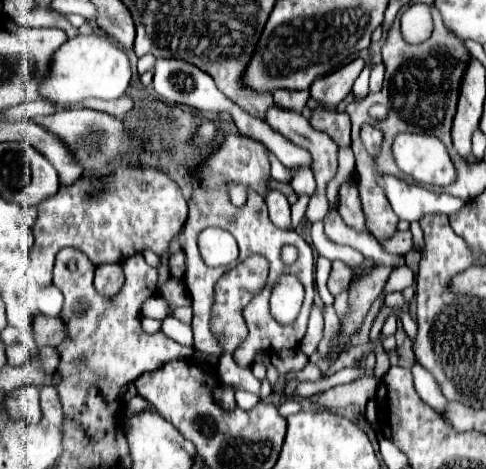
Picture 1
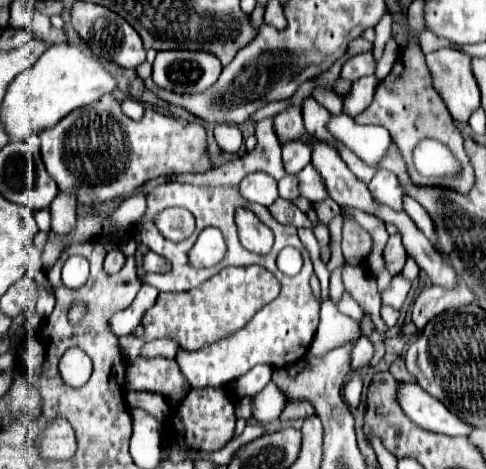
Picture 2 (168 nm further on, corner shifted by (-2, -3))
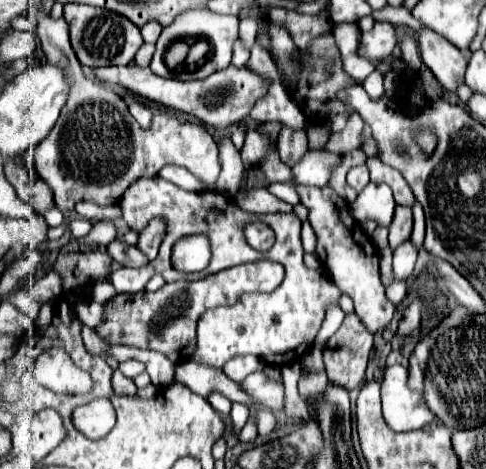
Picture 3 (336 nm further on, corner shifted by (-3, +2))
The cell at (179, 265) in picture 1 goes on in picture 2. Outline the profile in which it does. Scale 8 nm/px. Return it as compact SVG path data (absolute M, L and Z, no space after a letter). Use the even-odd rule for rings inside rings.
M146 252L144 254L144 268L148 272L168 272L170 270L170 262L166 262L156 252Z

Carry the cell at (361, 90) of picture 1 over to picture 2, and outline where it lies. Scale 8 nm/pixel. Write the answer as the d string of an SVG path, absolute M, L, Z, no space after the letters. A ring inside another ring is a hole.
M386 12L386 16L376 26L376 42L374 42L374 52L372 52L376 62L380 60L382 50L384 50L384 44L388 42L390 36L392 36L392 16L390 16L390 12Z

